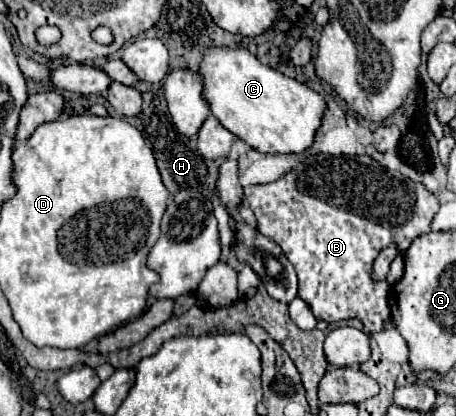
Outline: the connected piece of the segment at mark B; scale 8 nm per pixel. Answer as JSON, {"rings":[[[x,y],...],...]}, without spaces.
{"rings":[[[317,154],[317,156],[311,156],[307,162],[301,162],[297,164],[289,174],[285,174],[283,178],[271,182],[271,184],[259,184],[259,186],[247,186],[245,188],[245,198],[247,202],[251,204],[253,212],[255,212],[255,218],[259,222],[259,232],[273,240],[277,246],[281,246],[283,254],[287,256],[287,260],[295,266],[297,270],[297,278],[299,278],[299,296],[307,302],[307,306],[311,308],[313,316],[317,320],[325,320],[325,322],[337,322],[337,320],[347,320],[347,318],[359,318],[365,326],[365,332],[367,334],[375,334],[379,330],[383,330],[383,324],[385,320],[391,316],[391,310],[389,310],[389,284],[387,282],[375,282],[371,278],[371,270],[373,270],[373,260],[379,256],[379,252],[391,244],[397,246],[397,250],[401,254],[405,254],[405,250],[411,246],[411,242],[421,236],[421,234],[427,234],[431,230],[431,220],[435,218],[437,210],[439,210],[439,200],[435,194],[431,194],[421,182],[413,182],[411,178],[403,176],[401,172],[391,172],[387,168],[383,168],[381,164],[377,164],[371,156],[331,156],[331,154]]]}

